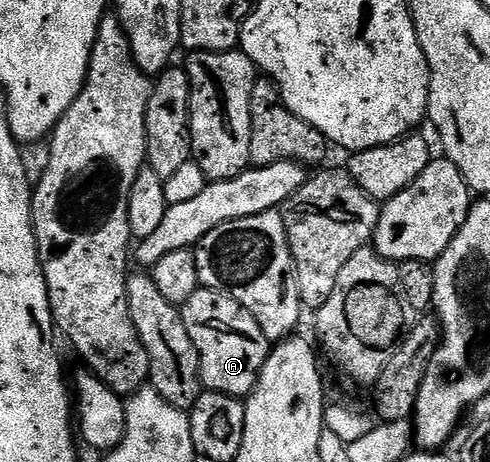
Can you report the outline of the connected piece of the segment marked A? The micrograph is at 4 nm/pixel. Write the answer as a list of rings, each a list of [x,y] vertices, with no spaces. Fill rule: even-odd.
[[[201,286],[186,304],[181,305],[180,311],[184,326],[188,326],[188,338],[192,338],[198,351],[203,389],[239,398],[249,396],[258,384],[272,347],[256,318],[232,297]]]

